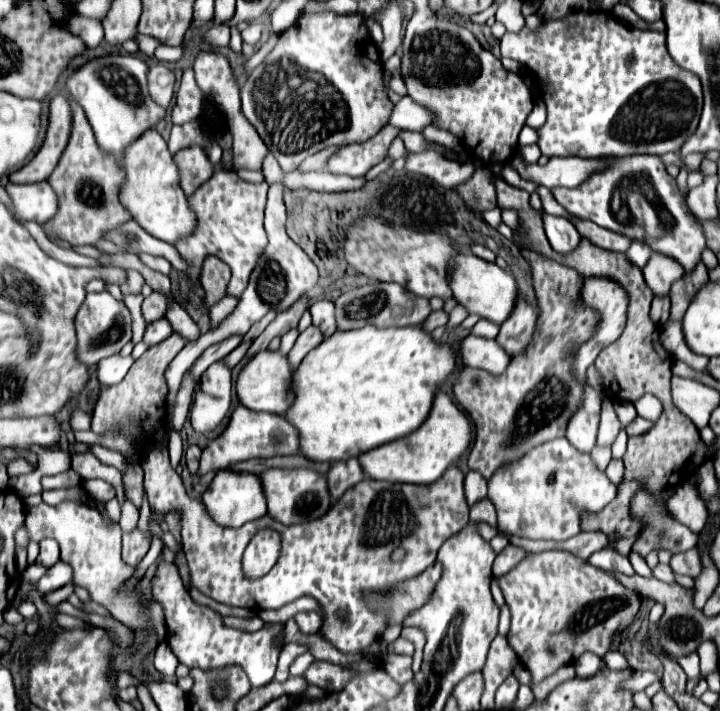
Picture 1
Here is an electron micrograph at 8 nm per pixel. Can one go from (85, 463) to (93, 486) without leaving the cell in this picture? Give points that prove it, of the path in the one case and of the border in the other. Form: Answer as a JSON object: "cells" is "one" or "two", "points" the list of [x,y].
{"cells":"two","points":[[83,480],[105,480],[106,482],[109,482],[112,486],[114,486],[117,492],[117,497]]}

